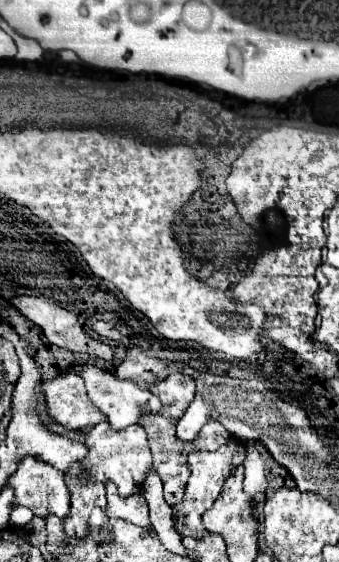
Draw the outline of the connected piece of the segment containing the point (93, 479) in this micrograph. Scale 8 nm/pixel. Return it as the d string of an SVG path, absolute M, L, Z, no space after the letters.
M101 421L85 435L83 443L89 447L89 455L87 455L85 463L71 467L65 473L65 481L71 491L71 511L69 511L67 519L63 519L63 525L65 525L67 535L71 535L71 537L87 535L87 527L89 527L87 519L89 519L91 511L95 507L105 509L105 505L107 505L105 481L113 479L119 487L119 493L123 497L127 497L127 495L141 491L145 475L151 467L151 451L147 445L145 429L141 425L133 425L123 431L115 431L115 429L111 429L111 425L107 421Z

